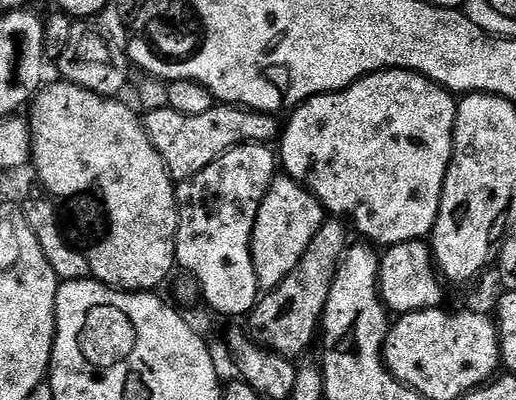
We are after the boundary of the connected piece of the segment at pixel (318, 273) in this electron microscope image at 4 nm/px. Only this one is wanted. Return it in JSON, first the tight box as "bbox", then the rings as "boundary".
{"bbox":[249,219,349,359],"boundary":[[[327,219],[313,235],[313,243],[301,255],[301,263],[277,288],[264,292],[249,314],[249,329],[262,344],[280,357],[296,359],[315,339],[315,332],[320,332],[323,312],[332,300],[335,288],[335,276],[339,274],[339,265],[349,248],[347,229],[342,220]]]}

